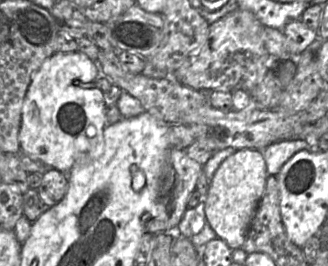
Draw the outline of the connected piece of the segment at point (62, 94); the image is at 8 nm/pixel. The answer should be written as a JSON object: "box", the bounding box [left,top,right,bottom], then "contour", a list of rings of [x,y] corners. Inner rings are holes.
{"box":[19,50,107,173],"contour":[[[78,50],[75,52],[55,52],[42,63],[32,77],[22,105],[19,131],[19,144],[22,153],[63,173],[69,173],[76,165],[86,165],[103,154],[103,131],[107,125],[107,118],[103,93],[95,86],[98,74],[99,64]],[[84,135],[89,138],[89,148],[87,151],[77,151],[75,140]]]}

